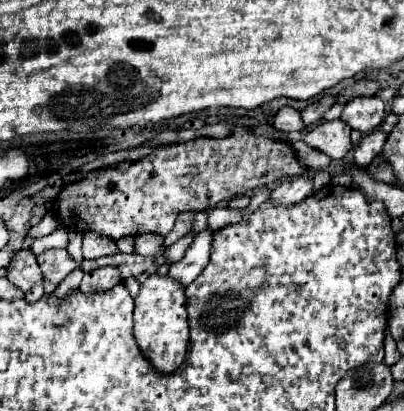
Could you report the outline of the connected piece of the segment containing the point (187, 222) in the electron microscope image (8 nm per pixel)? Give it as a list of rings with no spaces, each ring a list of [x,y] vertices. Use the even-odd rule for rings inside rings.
[[[181,213],[179,217],[177,217],[177,221],[175,221],[175,229],[163,239],[165,241],[165,247],[169,247],[169,245],[173,245],[175,241],[179,241],[187,231],[191,231],[191,227],[193,227],[193,213]]]

